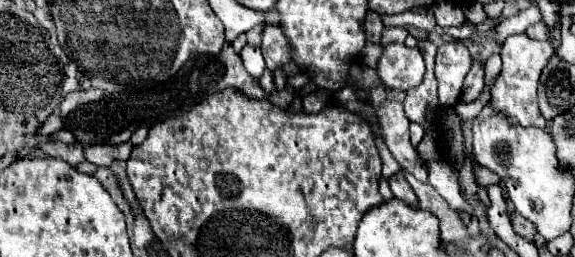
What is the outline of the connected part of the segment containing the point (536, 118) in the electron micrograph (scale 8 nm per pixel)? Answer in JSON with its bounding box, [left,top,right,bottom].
[492,34,554,128]

